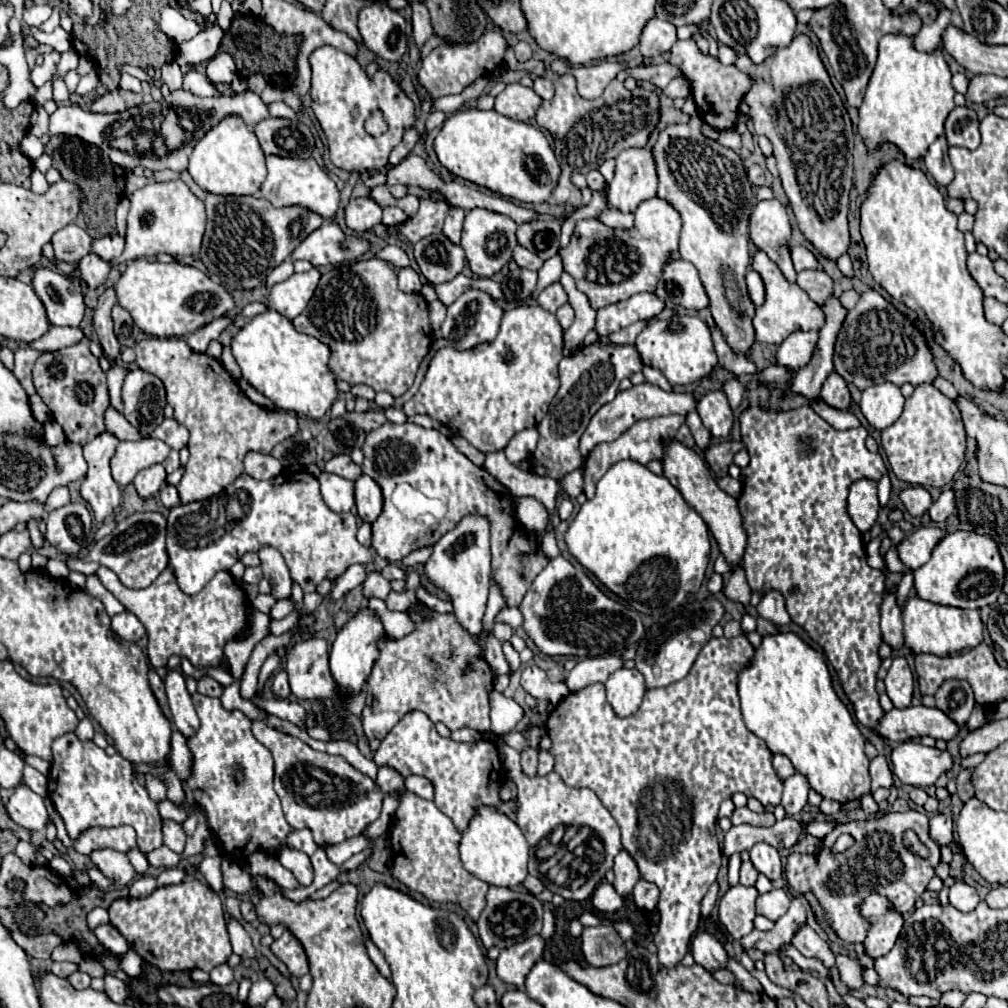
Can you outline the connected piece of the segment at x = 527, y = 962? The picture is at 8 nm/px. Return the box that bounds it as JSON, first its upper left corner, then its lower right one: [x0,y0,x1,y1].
[497,936,545,988]

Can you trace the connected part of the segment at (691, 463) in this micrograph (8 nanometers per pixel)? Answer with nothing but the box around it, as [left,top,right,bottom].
[661,440,747,568]

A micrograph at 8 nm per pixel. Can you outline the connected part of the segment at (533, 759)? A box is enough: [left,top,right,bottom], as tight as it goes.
[521,748,537,776]

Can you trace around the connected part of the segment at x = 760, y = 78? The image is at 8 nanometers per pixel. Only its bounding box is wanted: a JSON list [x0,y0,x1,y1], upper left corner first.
[735,36,853,260]

